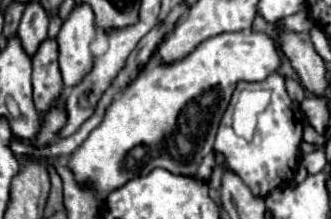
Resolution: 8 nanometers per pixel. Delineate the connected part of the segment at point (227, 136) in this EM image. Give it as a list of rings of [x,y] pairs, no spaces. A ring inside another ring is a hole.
[[[268,76],[260,84],[240,82],[234,96],[232,96],[230,108],[224,114],[224,118],[222,118],[220,126],[218,126],[218,132],[216,132],[214,152],[220,152],[220,154],[226,156],[226,166],[232,172],[236,172],[256,196],[266,196],[270,190],[278,188],[282,182],[294,178],[294,172],[296,172],[296,166],[298,166],[298,146],[302,142],[302,122],[298,118],[298,110],[300,110],[298,104],[292,102],[288,98],[288,94],[286,94],[286,86],[284,86],[282,76]],[[244,86],[250,88],[250,90],[256,90],[256,88],[270,88],[272,90],[272,102],[270,102],[268,110],[258,116],[258,128],[256,128],[256,134],[254,134],[252,142],[246,142],[244,138],[234,134],[232,118],[230,118],[232,106],[234,106],[234,102],[238,98],[238,92]]]

